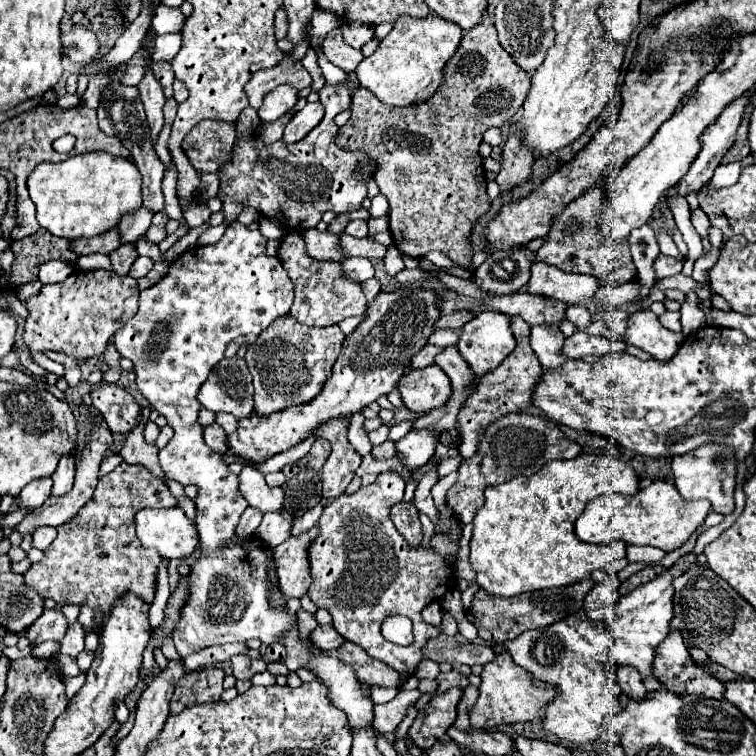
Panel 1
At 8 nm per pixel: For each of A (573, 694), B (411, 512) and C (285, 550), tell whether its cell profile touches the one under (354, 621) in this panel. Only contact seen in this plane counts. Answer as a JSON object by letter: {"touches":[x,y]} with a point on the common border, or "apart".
{"A":"apart","B":{"touches":[397,529]},"C":{"touches":[308,558]}}

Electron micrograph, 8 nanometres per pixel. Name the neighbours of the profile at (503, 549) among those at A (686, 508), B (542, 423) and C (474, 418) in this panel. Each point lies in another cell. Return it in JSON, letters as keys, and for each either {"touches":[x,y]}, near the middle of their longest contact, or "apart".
{"A":{"touches":[583,511]},"B":{"touches":[518,476]},"C":"apart"}

